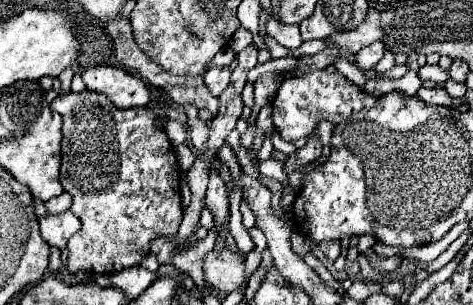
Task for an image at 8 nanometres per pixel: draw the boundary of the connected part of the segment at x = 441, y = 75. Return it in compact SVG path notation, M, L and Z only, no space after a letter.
M422 66L420 70L418 70L418 76L424 80L424 82L434 82L434 84L444 84L450 76L448 76L448 72L442 72L440 70L440 66Z

